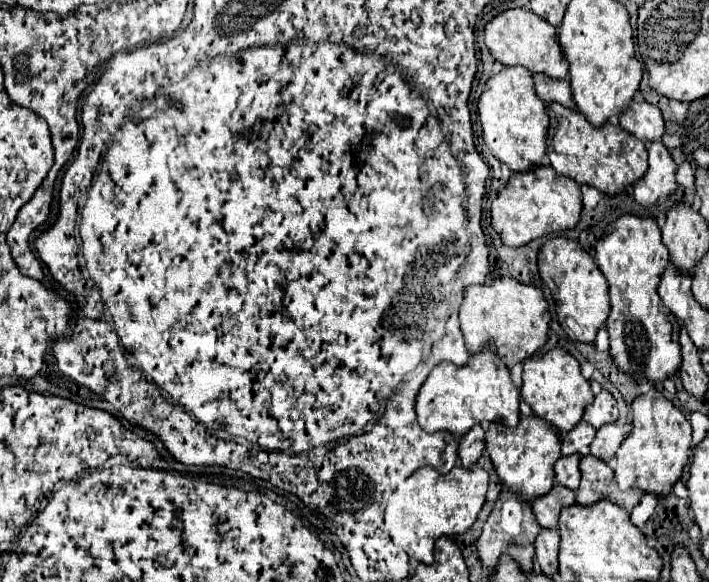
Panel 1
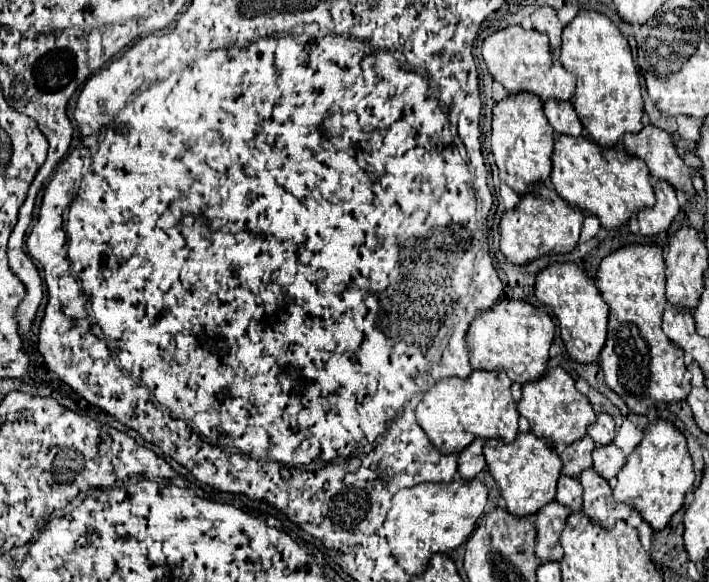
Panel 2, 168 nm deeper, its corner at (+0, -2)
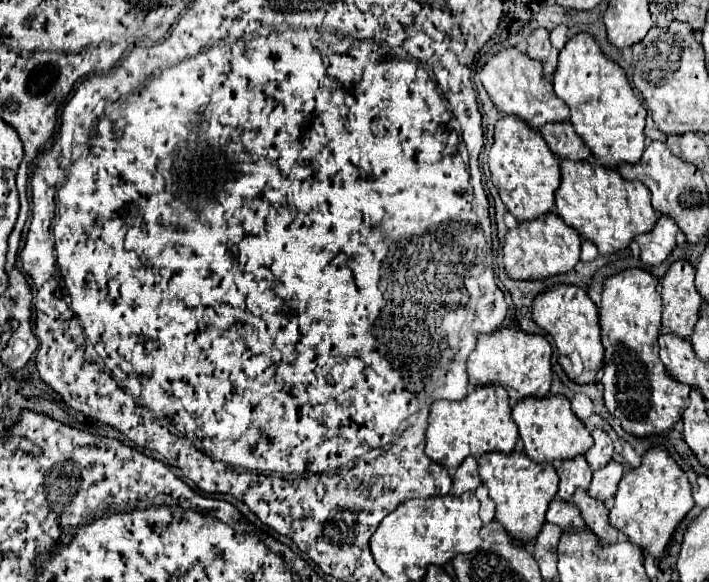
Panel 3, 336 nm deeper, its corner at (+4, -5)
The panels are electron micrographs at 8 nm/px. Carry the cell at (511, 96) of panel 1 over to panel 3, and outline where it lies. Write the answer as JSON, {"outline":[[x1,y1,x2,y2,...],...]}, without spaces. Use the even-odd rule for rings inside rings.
{"outline":[[503,116,497,122,495,128,495,142,489,150,489,170,491,170,491,182,499,192,499,198,503,200,505,208,519,220,535,220,539,216,545,216,553,210,555,204,555,190,561,184,559,174,559,158,547,150,547,144,543,142,541,134,535,130,527,130,517,118]]}

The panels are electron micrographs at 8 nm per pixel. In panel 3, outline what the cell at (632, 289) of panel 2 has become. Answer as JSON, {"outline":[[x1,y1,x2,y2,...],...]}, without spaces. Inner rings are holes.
{"outline":[[639,268,607,278,599,322,605,346,601,376,601,384,605,386,605,408,611,416,621,420,625,432,637,438,667,436,681,420,691,388,667,376,663,362,659,360,657,338,661,326,661,296,657,294,657,280]]}

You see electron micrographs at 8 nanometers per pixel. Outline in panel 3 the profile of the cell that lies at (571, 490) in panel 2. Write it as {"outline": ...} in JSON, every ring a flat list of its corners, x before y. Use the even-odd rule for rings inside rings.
{"outline":[[553,500,547,510,547,522,557,524,561,530,585,530,585,522,579,516,575,504]]}

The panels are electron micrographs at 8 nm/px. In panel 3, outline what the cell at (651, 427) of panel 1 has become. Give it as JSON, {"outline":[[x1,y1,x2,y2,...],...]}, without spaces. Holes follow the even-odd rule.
{"outline":[[657,446,643,456,639,468,625,472,625,476,621,478,613,508,609,512,609,522,641,550,649,552,653,558,663,558,667,544,675,534,675,528,681,524,691,508,693,498,687,474,677,466,677,462,669,456,665,448]]}

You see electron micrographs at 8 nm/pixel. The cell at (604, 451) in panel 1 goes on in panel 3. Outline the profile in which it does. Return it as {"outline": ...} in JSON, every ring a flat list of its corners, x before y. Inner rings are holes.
{"outline":[[609,462,607,466,603,466,603,470,593,474,591,486,589,486,589,494,601,502,609,500,615,496,617,492,617,484,623,476,623,466,619,462]]}

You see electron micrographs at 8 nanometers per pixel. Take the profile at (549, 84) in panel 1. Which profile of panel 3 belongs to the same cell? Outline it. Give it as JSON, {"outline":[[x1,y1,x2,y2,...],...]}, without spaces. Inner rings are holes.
{"outline":[[569,122,543,126,541,136,545,138,549,150,553,154,557,154,561,160,581,160,583,162,591,154,587,150,587,146,583,146,583,142,579,142,579,136,575,134,575,130,571,130]]}

